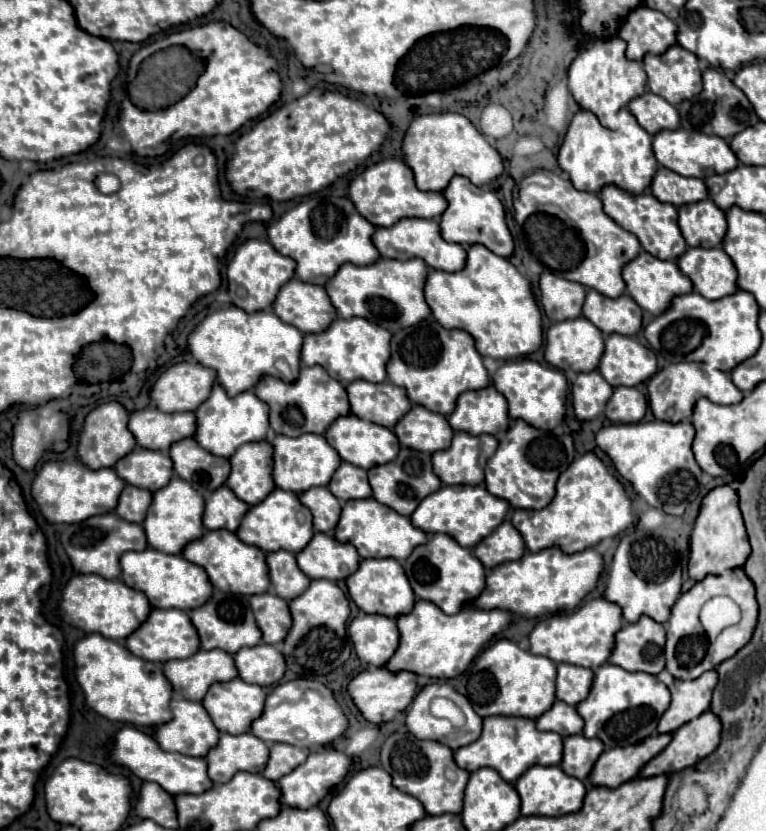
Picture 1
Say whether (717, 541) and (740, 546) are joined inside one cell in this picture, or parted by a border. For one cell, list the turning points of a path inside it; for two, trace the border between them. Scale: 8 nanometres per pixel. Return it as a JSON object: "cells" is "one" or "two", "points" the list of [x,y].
{"cells":"one","points":[[730,545]]}

